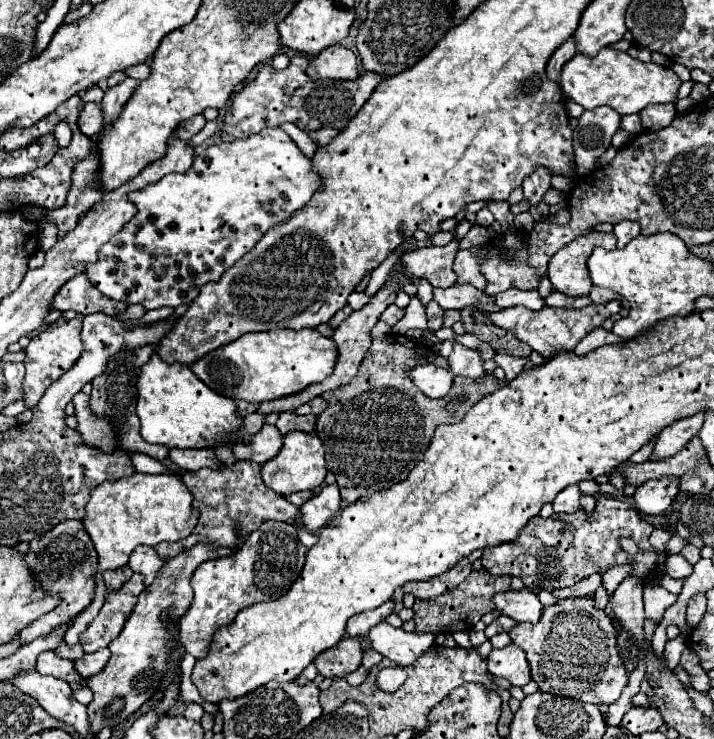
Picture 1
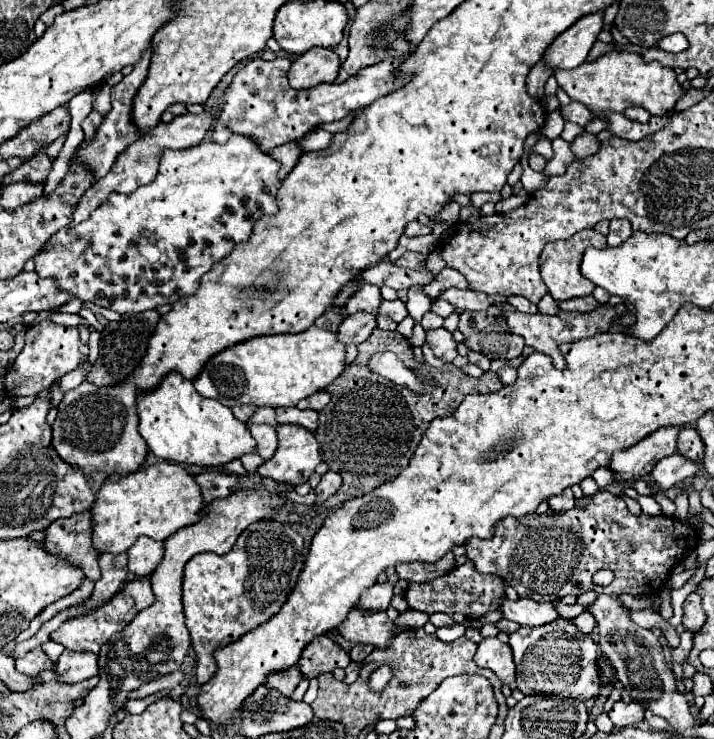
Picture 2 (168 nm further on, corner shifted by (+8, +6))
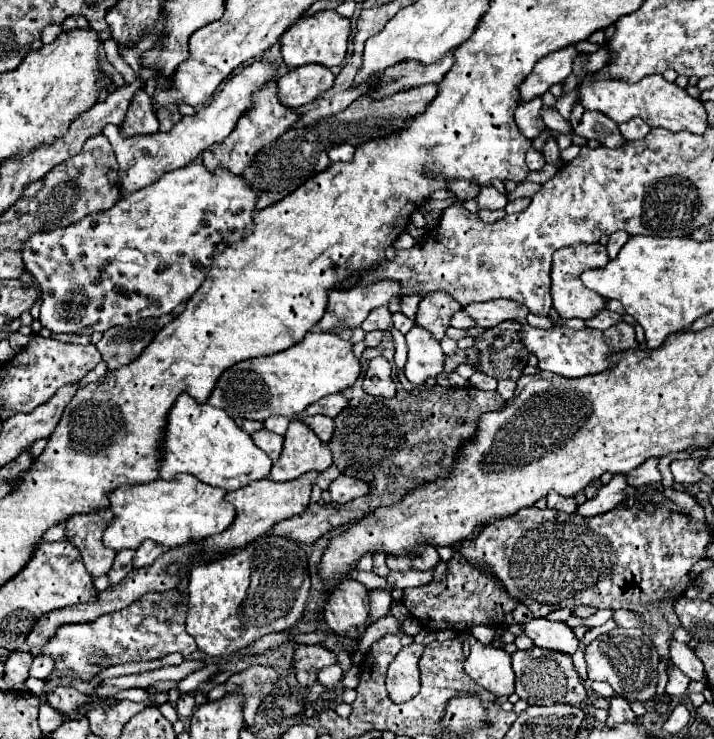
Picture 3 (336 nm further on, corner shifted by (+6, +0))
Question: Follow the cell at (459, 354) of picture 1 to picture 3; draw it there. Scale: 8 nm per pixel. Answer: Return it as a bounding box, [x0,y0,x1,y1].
[406,328,444,386]

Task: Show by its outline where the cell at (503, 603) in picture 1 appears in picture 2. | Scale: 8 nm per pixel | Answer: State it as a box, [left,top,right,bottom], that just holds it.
[500,598,558,626]

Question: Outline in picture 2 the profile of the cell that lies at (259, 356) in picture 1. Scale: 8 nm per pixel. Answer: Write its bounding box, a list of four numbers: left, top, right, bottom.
[192,326,346,408]

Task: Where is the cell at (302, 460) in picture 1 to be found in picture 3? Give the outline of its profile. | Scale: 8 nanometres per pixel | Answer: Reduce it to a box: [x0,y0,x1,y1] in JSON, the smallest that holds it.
[270,418,332,482]

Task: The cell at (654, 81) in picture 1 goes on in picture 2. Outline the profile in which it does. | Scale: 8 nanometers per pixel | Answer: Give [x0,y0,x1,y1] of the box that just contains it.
[554,52,684,114]

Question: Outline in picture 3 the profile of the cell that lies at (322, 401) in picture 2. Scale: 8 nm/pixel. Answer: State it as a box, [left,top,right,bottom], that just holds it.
[306,394,346,418]

